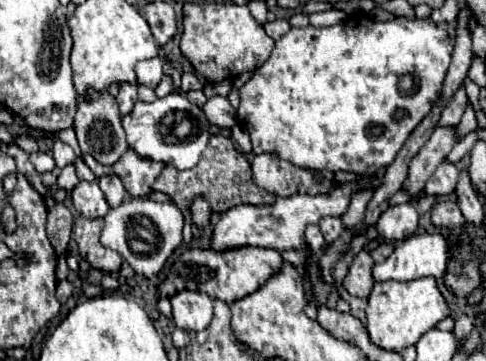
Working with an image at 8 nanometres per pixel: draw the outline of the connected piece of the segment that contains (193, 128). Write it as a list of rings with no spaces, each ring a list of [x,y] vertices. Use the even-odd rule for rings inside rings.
[[[173,91],[163,99],[155,99],[153,103],[137,101],[133,111],[123,115],[121,119],[123,119],[123,129],[127,133],[127,145],[139,157],[151,159],[151,161],[161,161],[165,165],[173,165],[179,171],[193,169],[197,165],[203,149],[207,147],[207,141],[209,141],[209,121],[205,117],[205,113],[197,105],[189,103],[187,97],[179,91]],[[171,111],[177,113],[177,117],[179,117],[179,133],[177,133],[177,139],[165,141],[165,137],[161,133],[161,121]],[[181,123],[185,123],[185,125],[181,125]]]

